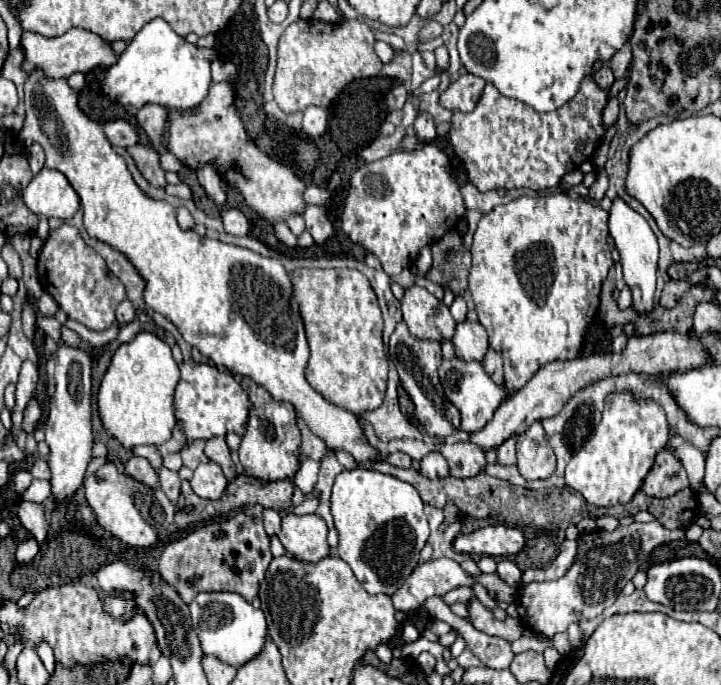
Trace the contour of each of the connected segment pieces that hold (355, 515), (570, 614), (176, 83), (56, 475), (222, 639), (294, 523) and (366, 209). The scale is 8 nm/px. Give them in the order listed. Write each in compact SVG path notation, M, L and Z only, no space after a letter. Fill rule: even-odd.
M352 469L342 471L336 477L334 489L332 489L332 515L338 529L338 553L340 557L350 565L356 579L364 585L368 593L384 593L394 595L398 587L408 579L408 575L416 569L420 561L420 551L428 539L428 521L424 513L424 503L418 495L418 491L392 475L384 475L374 469Z
M658 521L620 525L616 531L596 529L592 533L582 533L578 537L576 561L562 579L530 583L518 589L518 595L522 595L520 601L528 609L528 625L534 631L552 637L566 631L570 623L598 617L604 611L606 601L612 603L616 599L616 595L634 577L640 563L646 561L654 547L678 539L684 539L684 529L666 529Z
M154 19L142 27L142 31L130 41L118 63L112 65L104 75L104 93L132 107L146 103L158 103L162 107L196 107L208 95L212 85L210 63L216 59L216 51L198 47L176 35L164 19Z
M66 343L58 345L58 349L46 361L48 385L46 393L50 399L50 413L46 421L46 443L50 447L48 467L52 471L52 497L62 501L72 497L74 491L82 485L86 467L90 463L92 453L92 423L90 423L90 369L92 355L84 349L70 347Z
M198 593L190 603L190 615L204 655L218 657L232 667L242 667L254 659L258 651L262 651L268 637L264 611L252 607L252 603L238 593Z
M286 513L282 517L282 529L278 533L286 553L298 561L318 563L330 555L330 545L326 541L328 527L318 515L294 515Z
M422 143L422 149L390 153L378 161L362 165L350 175L348 193L344 201L344 213L342 213L342 231L354 243L360 243L370 253L376 253L376 257L382 263L382 269L390 277L396 277L404 269L404 265L410 267L416 261L420 249L424 249L428 243L438 241L444 235L444 231L450 229L448 217L454 215L454 223L456 223L460 215L464 213L466 213L464 199L452 175L448 155L434 143Z

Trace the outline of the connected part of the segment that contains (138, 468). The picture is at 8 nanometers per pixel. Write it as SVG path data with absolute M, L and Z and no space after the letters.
M132 457L124 467L126 467L126 475L138 479L146 487L160 487L156 471L150 467L150 463L144 457Z

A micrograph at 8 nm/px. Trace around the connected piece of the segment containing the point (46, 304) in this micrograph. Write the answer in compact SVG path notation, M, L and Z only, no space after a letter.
M42 293L40 295L40 299L38 299L38 307L40 307L40 311L44 313L44 315L54 315L56 311L58 311L58 305L56 305L56 301L54 301L54 297L50 295L50 293Z

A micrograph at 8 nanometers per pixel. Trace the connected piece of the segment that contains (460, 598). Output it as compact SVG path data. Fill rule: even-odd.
M460 587L458 589L452 590L448 592L444 597L444 603L446 605L454 605L454 603L470 603L470 601L474 601L476 599L476 595L474 595L474 591L472 591L469 587Z

